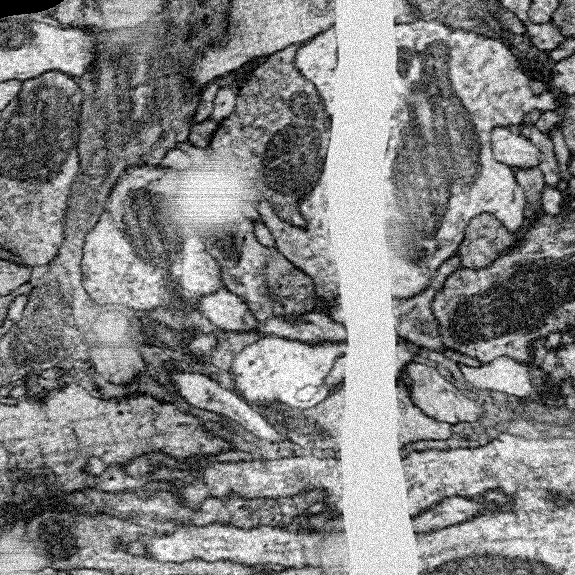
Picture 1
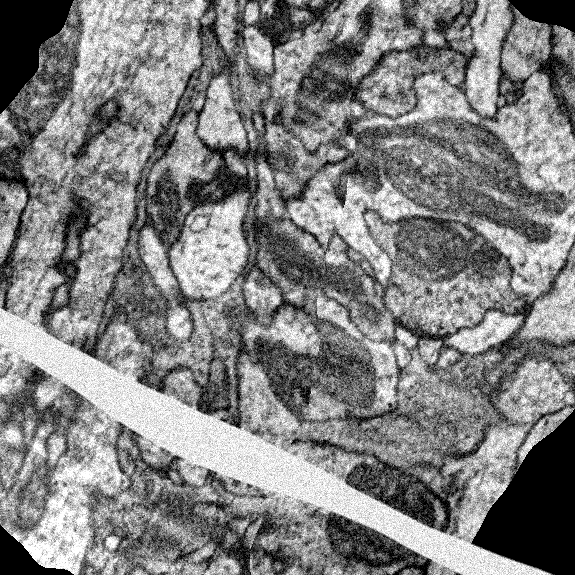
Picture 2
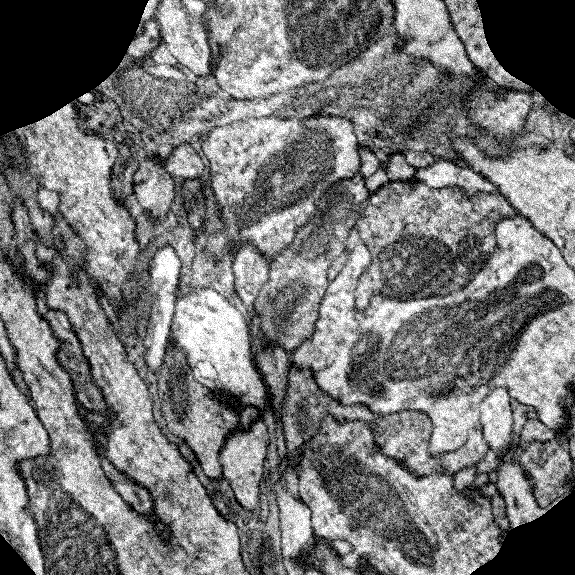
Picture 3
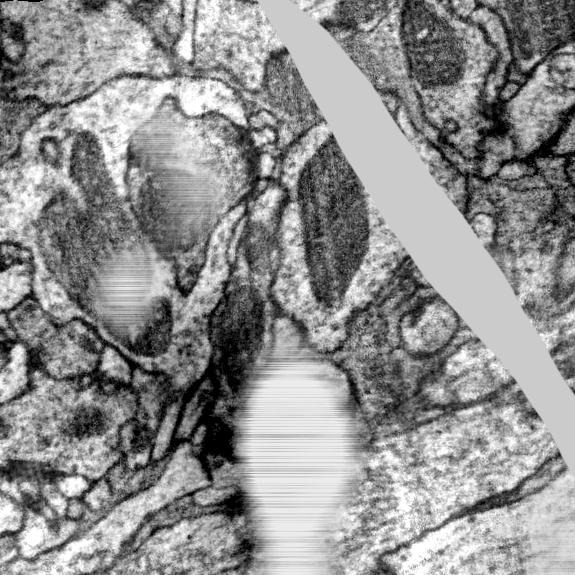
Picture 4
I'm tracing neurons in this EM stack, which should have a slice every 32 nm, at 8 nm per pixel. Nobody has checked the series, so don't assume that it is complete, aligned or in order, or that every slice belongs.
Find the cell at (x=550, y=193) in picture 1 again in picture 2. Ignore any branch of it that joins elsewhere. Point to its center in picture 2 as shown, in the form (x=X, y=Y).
(x=435, y=37)

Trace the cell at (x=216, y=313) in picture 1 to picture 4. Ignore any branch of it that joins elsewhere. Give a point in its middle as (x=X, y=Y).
(x=287, y=341)

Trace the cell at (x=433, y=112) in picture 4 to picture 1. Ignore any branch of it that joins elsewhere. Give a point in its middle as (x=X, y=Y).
(x=5, y=196)

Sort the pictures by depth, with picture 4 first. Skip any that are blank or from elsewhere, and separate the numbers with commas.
4, 2, 3, 1

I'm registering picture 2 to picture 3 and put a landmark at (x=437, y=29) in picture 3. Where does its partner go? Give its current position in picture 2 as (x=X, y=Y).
(x=490, y=483)

